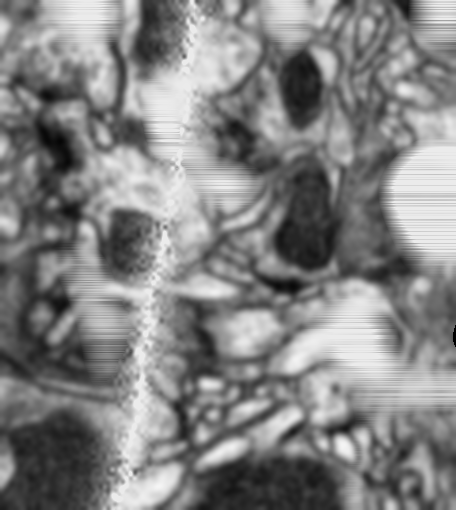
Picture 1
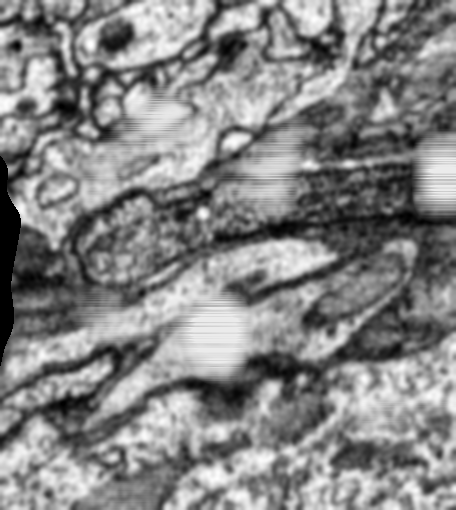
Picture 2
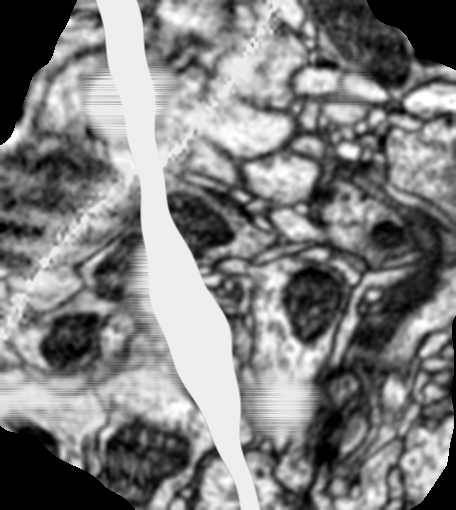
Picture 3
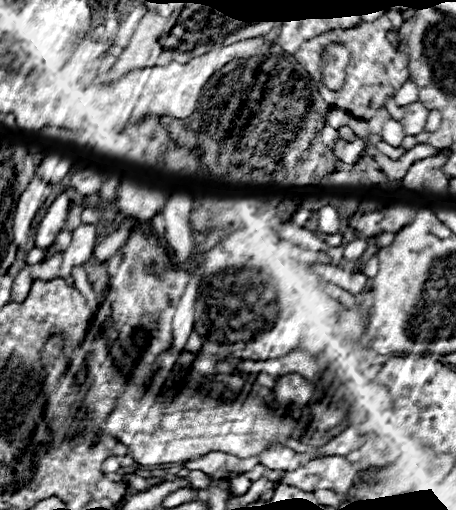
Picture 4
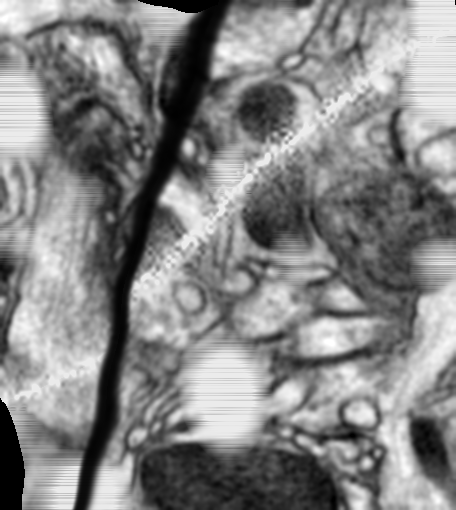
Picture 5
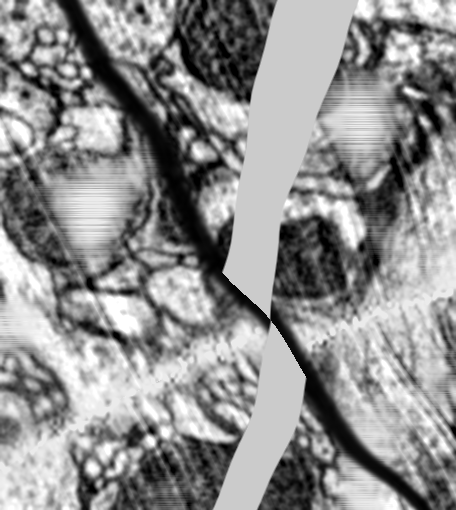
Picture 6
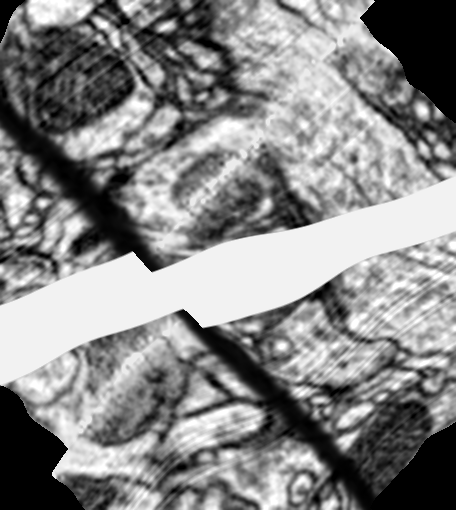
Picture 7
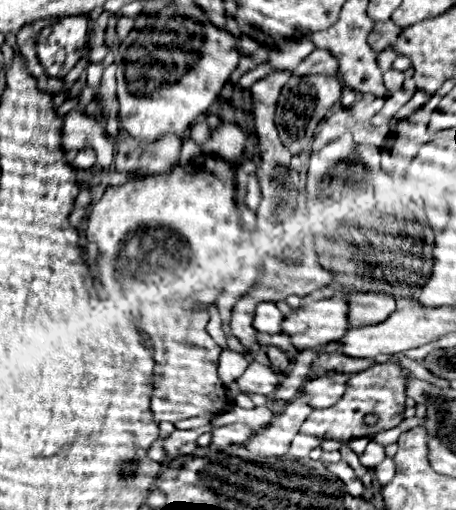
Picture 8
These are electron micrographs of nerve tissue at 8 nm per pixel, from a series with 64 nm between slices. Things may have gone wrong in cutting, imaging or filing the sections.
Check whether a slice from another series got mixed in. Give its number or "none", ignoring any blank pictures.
2

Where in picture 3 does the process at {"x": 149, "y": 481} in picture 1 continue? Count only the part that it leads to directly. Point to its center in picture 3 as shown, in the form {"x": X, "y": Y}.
{"x": 426, "y": 101}

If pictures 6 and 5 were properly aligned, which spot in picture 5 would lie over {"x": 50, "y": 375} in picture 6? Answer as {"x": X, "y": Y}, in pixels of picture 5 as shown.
{"x": 424, "y": 387}

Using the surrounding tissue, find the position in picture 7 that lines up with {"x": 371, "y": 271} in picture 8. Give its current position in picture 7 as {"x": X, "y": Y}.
{"x": 150, "y": 376}

